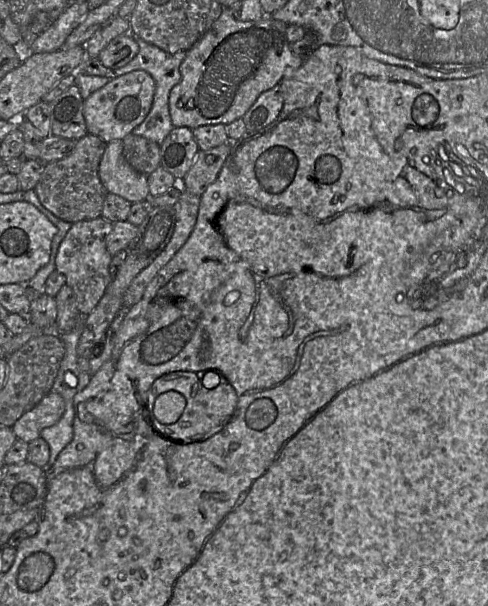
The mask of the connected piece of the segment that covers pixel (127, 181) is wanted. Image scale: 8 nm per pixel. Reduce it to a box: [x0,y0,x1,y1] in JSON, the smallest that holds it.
[99,139,150,203]

